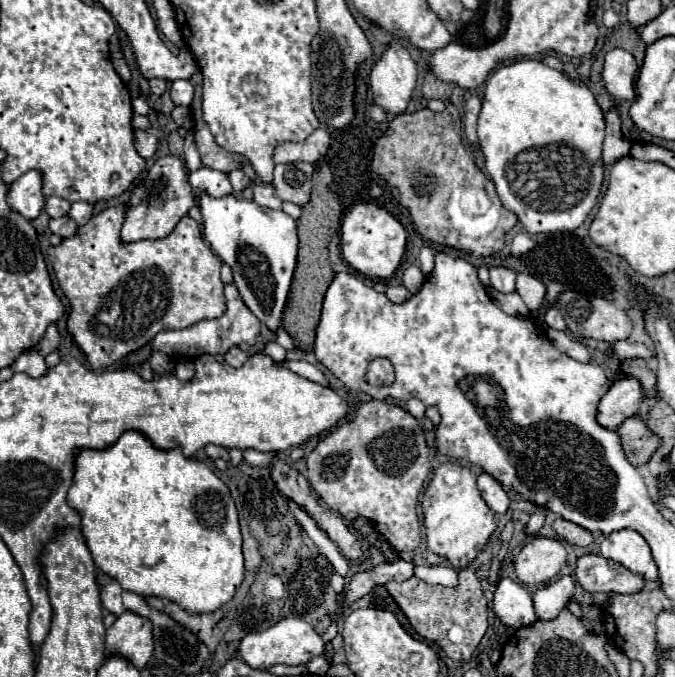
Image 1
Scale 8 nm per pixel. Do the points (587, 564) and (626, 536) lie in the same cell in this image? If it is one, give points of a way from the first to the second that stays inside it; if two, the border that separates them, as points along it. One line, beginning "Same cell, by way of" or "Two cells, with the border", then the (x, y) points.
Two cells, with the border (601, 554), (606, 559), (617, 561), (626, 569), (632, 571), (632, 573), (643, 575), (645, 580)

